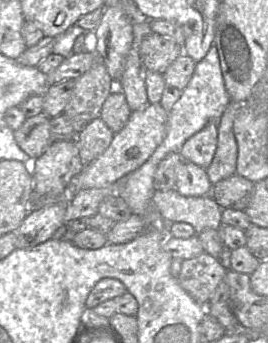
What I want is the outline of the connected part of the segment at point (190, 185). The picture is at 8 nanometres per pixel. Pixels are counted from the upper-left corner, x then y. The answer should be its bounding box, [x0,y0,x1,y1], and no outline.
[175,160,212,196]

